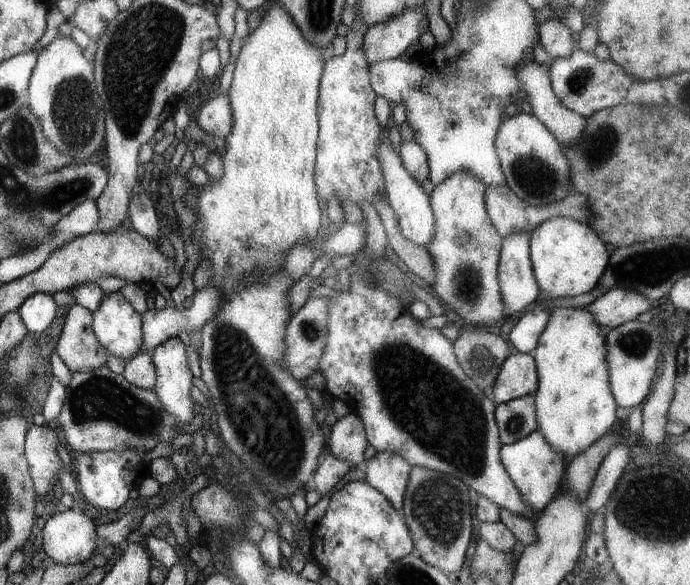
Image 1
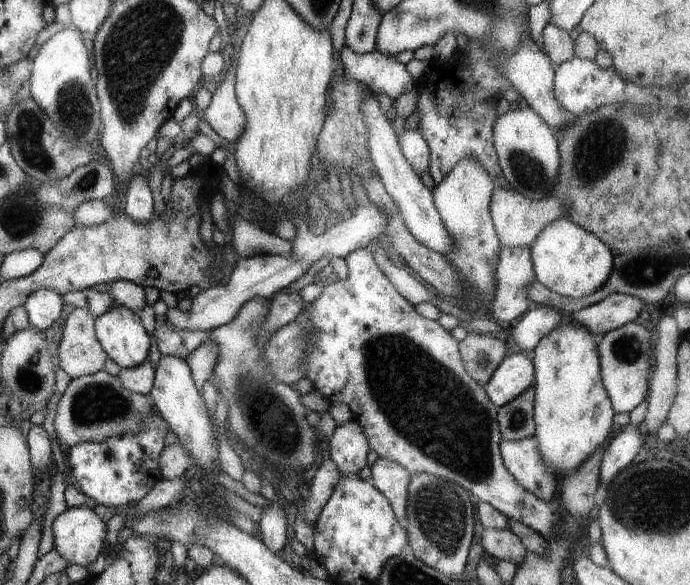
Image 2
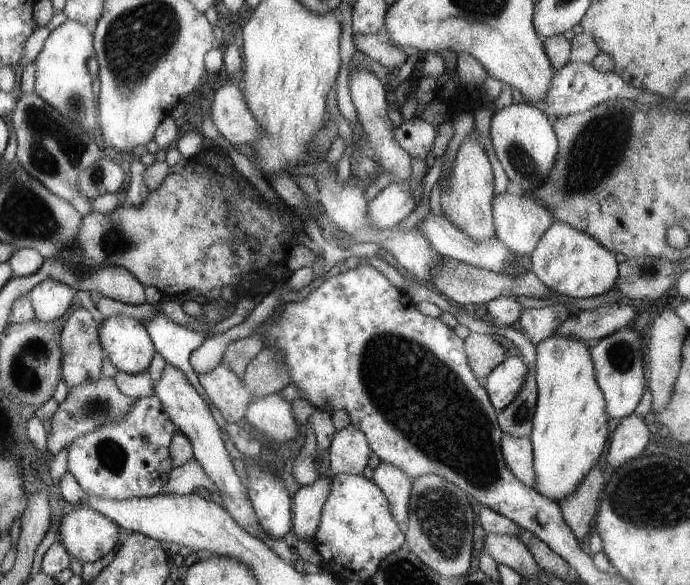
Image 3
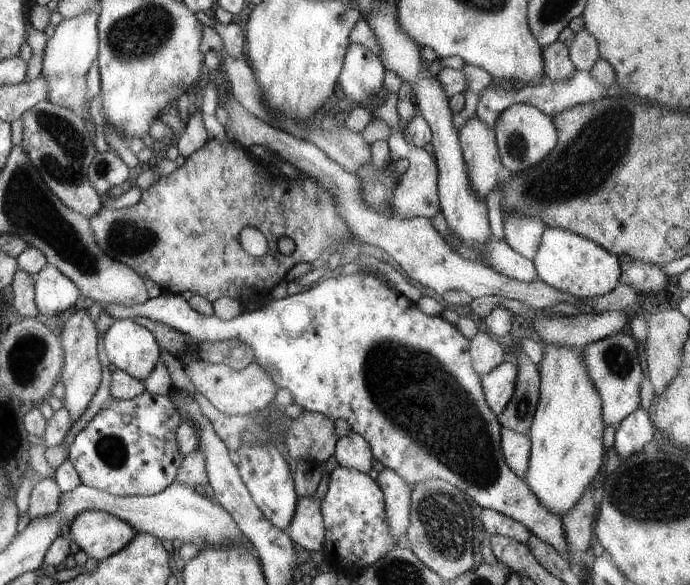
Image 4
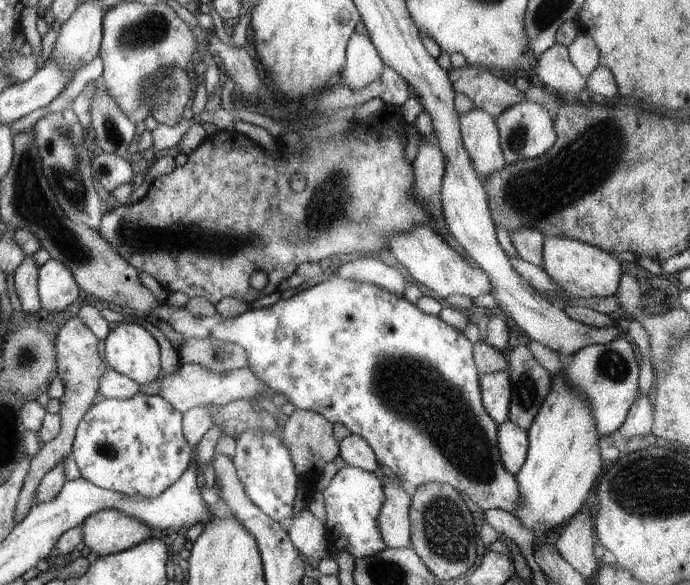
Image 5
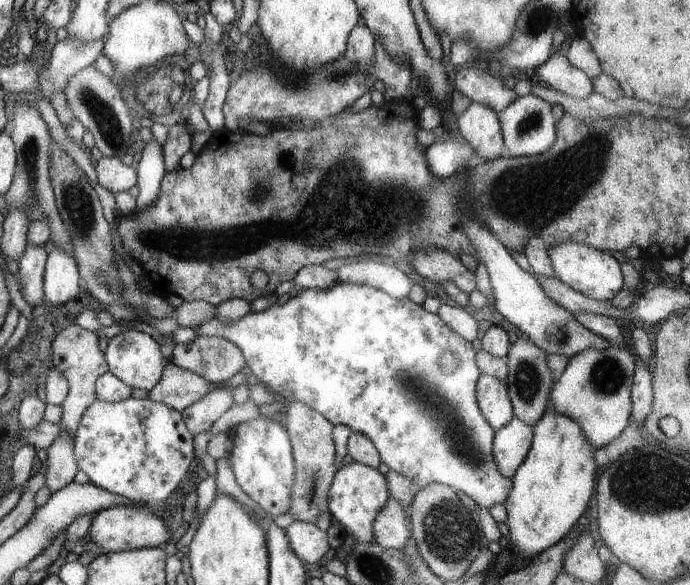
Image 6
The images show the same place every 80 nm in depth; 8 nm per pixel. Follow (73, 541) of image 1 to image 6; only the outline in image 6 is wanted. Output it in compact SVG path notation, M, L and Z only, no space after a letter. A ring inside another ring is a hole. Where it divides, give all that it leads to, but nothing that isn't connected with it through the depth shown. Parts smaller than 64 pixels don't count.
M115 505L97 511L90 520L88 533L92 541L106 553L130 551L145 547L163 547L170 537L163 516L155 515L149 506Z

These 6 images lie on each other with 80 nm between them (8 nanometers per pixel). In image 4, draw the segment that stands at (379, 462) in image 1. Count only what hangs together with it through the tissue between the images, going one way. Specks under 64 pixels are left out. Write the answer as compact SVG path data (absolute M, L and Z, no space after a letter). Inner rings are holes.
M388 468L377 473L375 482L384 496L384 515L390 535L394 538L394 544L399 544L403 542L403 536L408 527L412 487L394 470Z

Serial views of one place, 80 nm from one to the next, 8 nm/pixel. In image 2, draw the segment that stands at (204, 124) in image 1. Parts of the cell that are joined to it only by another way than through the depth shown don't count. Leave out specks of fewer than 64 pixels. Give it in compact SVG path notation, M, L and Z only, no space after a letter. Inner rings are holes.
M237 61L227 62L223 82L212 93L211 102L205 108L205 122L224 141L234 143L243 134L245 114L235 97L235 75Z

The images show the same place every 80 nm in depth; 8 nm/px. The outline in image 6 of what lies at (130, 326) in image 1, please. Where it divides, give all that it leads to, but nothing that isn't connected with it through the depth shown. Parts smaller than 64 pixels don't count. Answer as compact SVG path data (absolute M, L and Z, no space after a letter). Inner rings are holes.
M136 329L117 332L112 338L103 341L102 348L108 370L131 388L143 388L150 391L159 380L166 365L160 345L151 336Z

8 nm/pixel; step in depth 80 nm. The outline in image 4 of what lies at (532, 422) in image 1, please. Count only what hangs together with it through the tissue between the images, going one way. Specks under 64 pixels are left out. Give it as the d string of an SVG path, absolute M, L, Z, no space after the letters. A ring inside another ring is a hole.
M521 351L516 358L516 381L507 406L496 416L501 427L527 434L539 400L538 366Z

